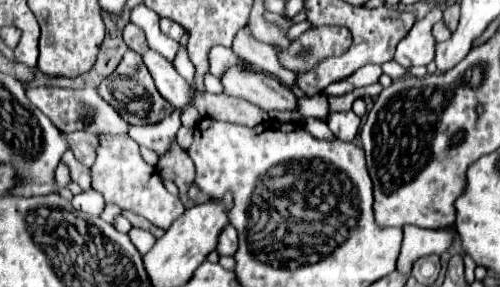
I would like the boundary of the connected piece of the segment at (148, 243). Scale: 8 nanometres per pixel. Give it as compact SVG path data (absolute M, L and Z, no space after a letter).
M132 228L128 236L132 238L132 244L138 248L138 252L140 252L142 256L144 256L144 254L154 246L154 242L156 242L156 238L154 238L152 234L142 232L142 230L138 230L138 228Z

